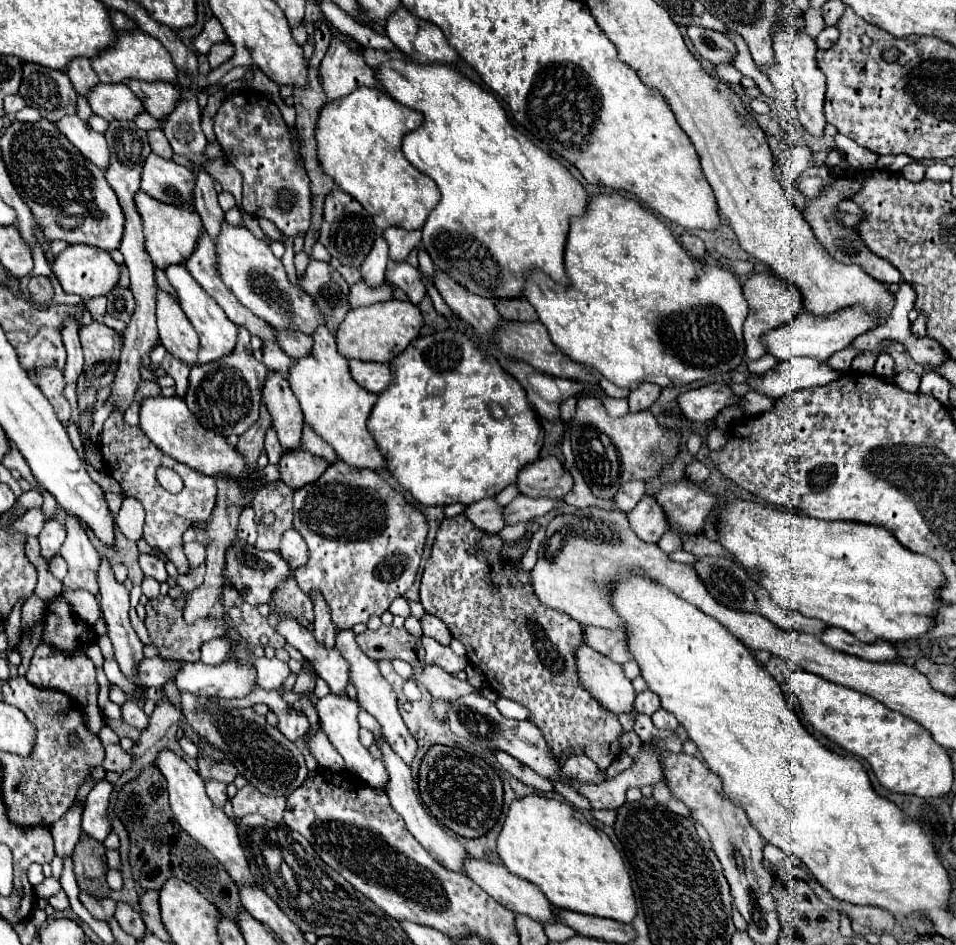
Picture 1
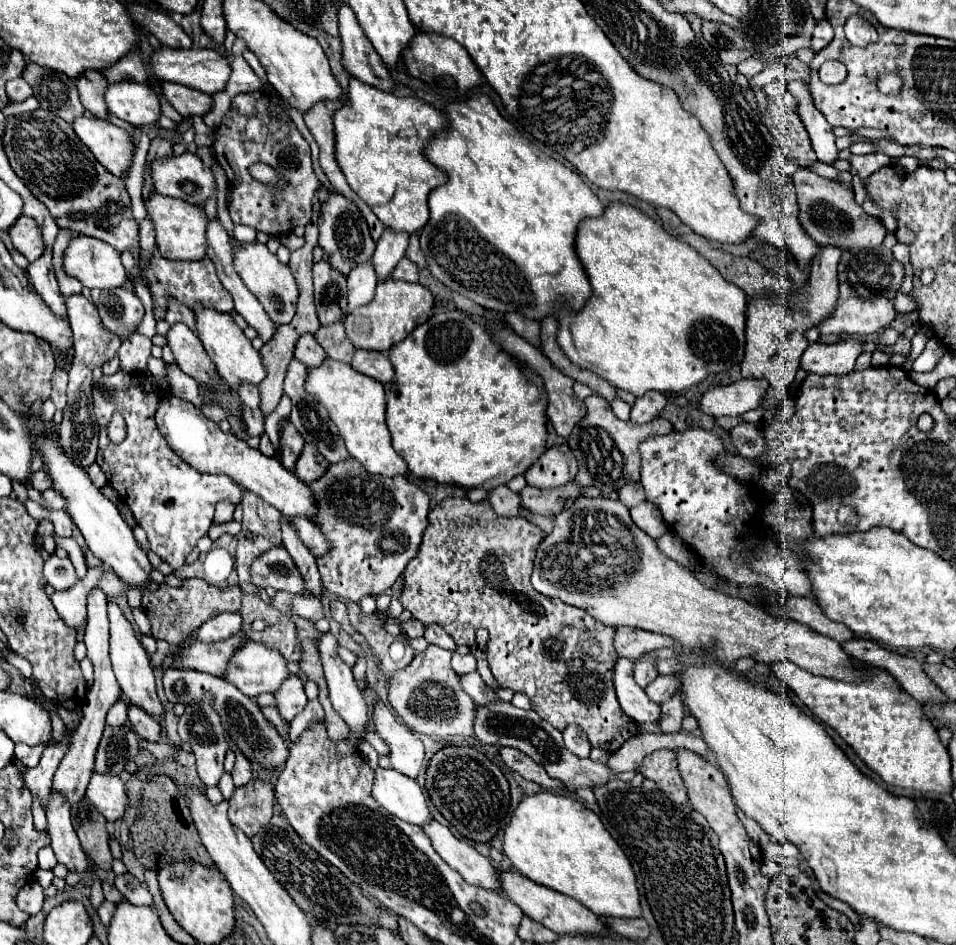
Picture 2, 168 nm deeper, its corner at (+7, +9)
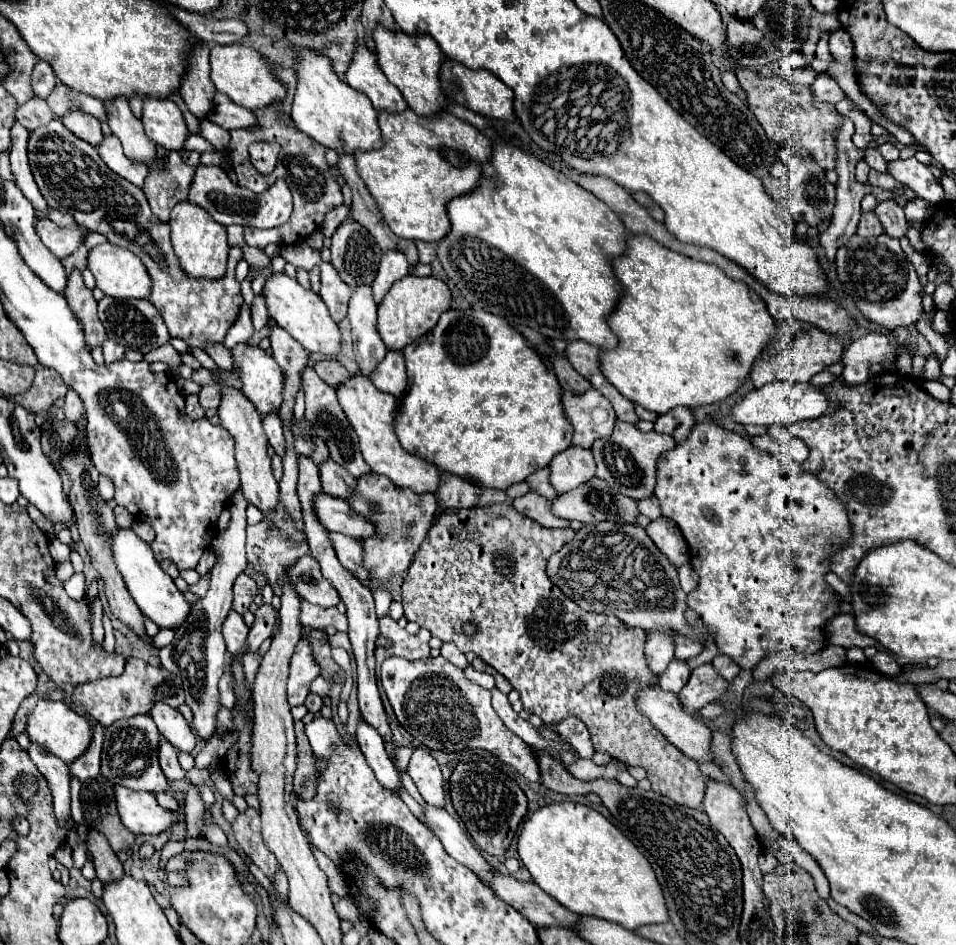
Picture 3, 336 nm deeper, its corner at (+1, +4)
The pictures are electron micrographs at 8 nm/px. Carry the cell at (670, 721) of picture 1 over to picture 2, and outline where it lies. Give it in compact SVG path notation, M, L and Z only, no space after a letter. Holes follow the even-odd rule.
M659 674L659 676L645 688L645 692L647 692L647 696L649 696L653 702L663 704L665 700L671 698L671 694L673 694L677 688L679 688L679 676L663 676L663 674Z

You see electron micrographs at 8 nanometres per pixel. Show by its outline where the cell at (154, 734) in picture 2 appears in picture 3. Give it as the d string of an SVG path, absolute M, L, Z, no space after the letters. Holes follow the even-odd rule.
M163 737L159 741L159 765L167 779L179 779L179 781L185 779L185 771L177 761L177 749L169 745L169 741L165 741Z

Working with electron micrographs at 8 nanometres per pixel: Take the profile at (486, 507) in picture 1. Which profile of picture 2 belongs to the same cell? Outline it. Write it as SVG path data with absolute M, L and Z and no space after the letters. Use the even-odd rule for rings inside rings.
M499 486L493 488L489 498L487 498L493 506L493 510L501 516L525 516L523 514L523 504L519 500L519 494L511 492L507 486Z

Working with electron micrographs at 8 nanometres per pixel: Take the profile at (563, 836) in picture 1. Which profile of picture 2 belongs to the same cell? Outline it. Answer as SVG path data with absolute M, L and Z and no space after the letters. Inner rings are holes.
M537 792L537 794L525 796L517 806L509 826L505 828L503 850L517 872L521 872L533 882L539 882L541 886L547 886L551 890L557 890L565 896L579 900L581 904L585 904L587 908L591 908L595 914L603 918L639 918L641 916L637 880L627 854L605 830L599 816L569 796L557 796L551 792Z

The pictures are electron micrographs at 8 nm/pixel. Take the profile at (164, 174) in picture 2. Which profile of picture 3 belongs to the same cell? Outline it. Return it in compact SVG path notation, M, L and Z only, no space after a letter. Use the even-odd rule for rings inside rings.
M199 165L195 169L187 201L205 209L221 225L237 223L237 225L257 225L261 229L279 227L287 223L293 211L293 197L285 181L275 181L269 191L257 195L249 189L241 189L239 185L233 185L221 167L207 167L207 165Z

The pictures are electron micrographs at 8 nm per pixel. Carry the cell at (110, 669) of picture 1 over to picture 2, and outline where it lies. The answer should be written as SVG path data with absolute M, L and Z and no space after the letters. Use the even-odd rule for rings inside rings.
M93 566L93 568L89 568L89 572L87 572L87 578L83 578L83 580L79 580L77 584L75 584L75 588L69 588L69 592L55 592L53 596L51 596L51 600L53 600L53 606L57 608L57 612L59 612L59 616L69 624L69 626L73 626L73 628L79 628L79 626L83 626L83 622L85 622L85 598L87 598L87 592L93 588L93 586L97 586L97 580L99 580L99 576L103 574L103 566Z

